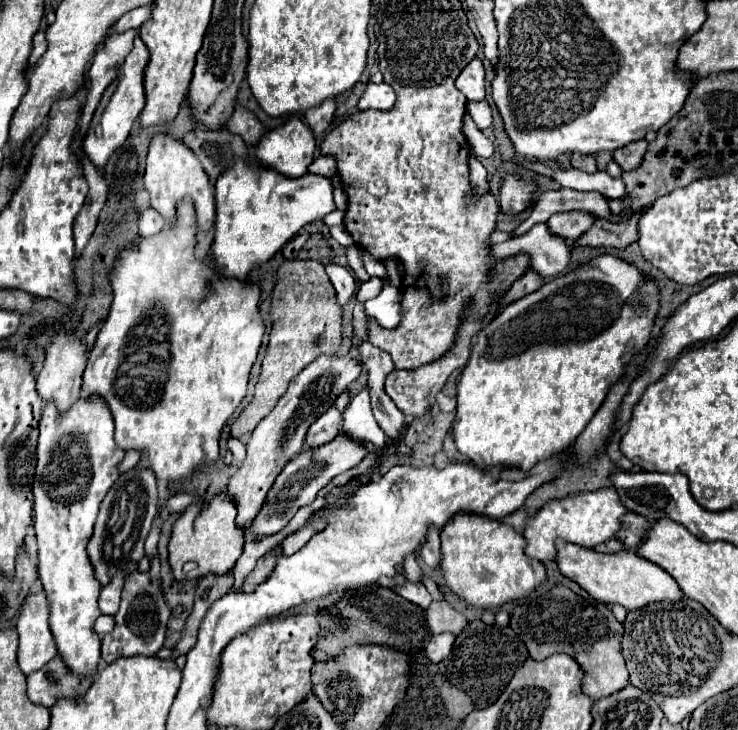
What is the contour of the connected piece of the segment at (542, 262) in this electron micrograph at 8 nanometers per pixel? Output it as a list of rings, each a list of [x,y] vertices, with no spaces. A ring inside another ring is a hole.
[[[535,224],[525,236],[497,243],[490,247],[490,256],[503,259],[519,252],[525,252],[533,260],[535,272],[543,278],[559,276],[569,262],[569,248],[565,240],[559,240],[559,236],[553,236],[547,230],[547,224]]]

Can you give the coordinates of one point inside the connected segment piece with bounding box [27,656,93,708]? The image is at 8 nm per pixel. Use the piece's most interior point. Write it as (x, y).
(44, 686)

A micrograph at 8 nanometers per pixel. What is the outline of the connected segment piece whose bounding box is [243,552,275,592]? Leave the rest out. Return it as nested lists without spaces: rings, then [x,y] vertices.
[[[267,552],[265,556],[261,556],[261,558],[257,560],[255,570],[243,580],[243,592],[253,592],[255,586],[257,586],[261,580],[267,580],[267,576],[271,574],[271,568],[275,568],[275,552]]]

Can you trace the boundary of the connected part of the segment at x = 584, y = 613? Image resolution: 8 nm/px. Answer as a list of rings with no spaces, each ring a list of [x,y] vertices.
[[[543,584],[523,600],[515,600],[511,608],[511,628],[525,642],[533,660],[545,660],[551,654],[565,652],[583,668],[583,692],[599,700],[629,684],[629,672],[619,648],[623,624],[617,622],[609,606],[585,600],[563,584],[555,584],[543,592]]]

